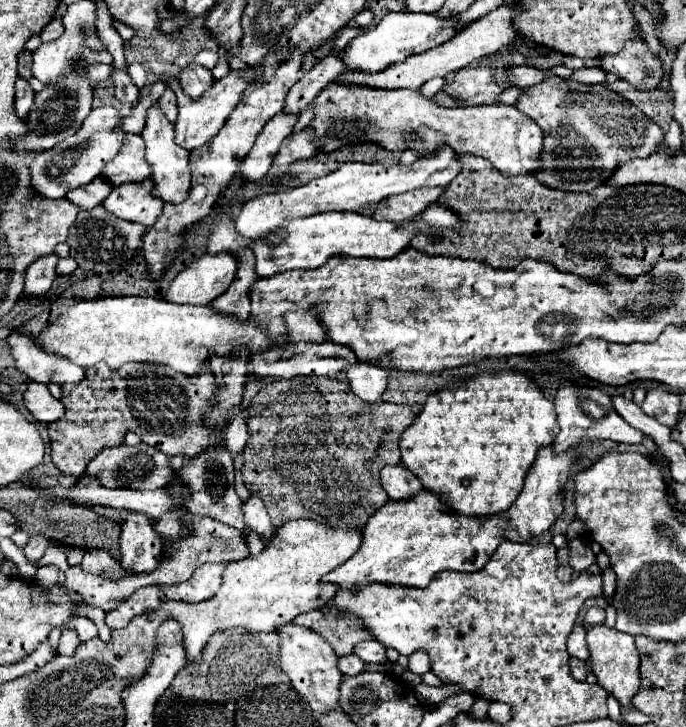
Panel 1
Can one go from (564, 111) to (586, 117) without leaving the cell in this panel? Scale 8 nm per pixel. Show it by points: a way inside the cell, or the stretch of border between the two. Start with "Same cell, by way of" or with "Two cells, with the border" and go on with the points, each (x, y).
Same cell, by way of (575, 111)

